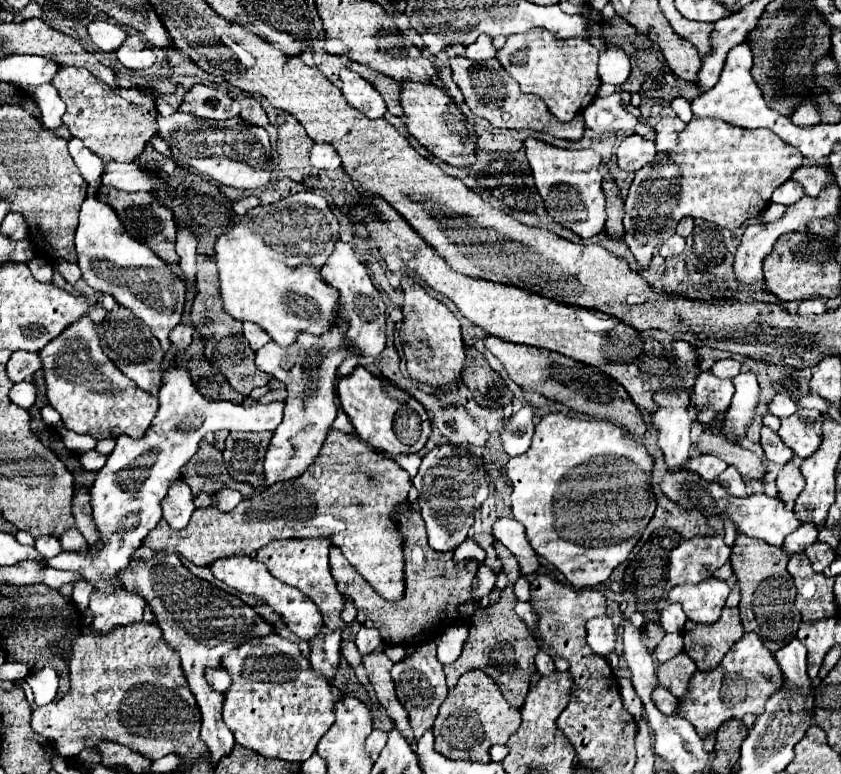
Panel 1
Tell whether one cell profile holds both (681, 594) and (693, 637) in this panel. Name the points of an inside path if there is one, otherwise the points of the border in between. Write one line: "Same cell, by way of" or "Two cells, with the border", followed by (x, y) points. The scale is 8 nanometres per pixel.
Two cells, with the border (689, 619), (700, 624), (715, 624), (721, 618), (721, 611), (726, 605), (732, 584)

